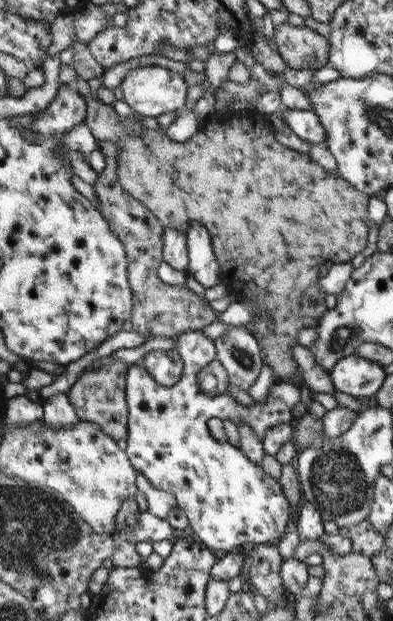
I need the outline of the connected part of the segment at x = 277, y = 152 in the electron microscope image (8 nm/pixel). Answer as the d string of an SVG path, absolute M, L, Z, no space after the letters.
M79 77L73 85L86 100L88 108L87 116L85 116L86 124L96 140L117 141L121 145L121 151L123 149L123 172L119 172L119 176L123 176L123 184L127 184L127 192L131 192L131 196L139 196L139 200L143 200L143 204L147 204L147 208L151 208L151 212L155 212L155 216L159 216L159 220L163 220L163 224L167 224L167 228L187 230L189 228L187 220L191 220L191 222L201 222L211 232L211 236L215 236L215 240L213 240L214 252L218 254L219 264L223 264L225 284L241 294L240 300L257 301L259 305L263 305L269 311L269 316L267 314L263 316L265 320L253 320L253 323L249 324L250 328L253 329L253 334L258 338L259 346L261 346L262 362L267 362L280 380L296 381L299 379L301 371L292 355L292 349L296 344L299 344L299 331L307 327L314 328L329 305L329 297L325 292L319 290L317 279L324 270L324 264L327 260L331 260L333 263L351 261L356 254L361 253L367 246L367 235L370 229L367 207L371 196L355 189L351 183L340 178L340 176L330 174L325 168L319 166L309 154L305 155L285 147L277 141L268 116L261 112L244 115L221 112L211 117L187 142L173 142L164 130L159 131L144 127L141 133L133 134L125 128L122 118L111 105L106 105L93 95L88 81Z

